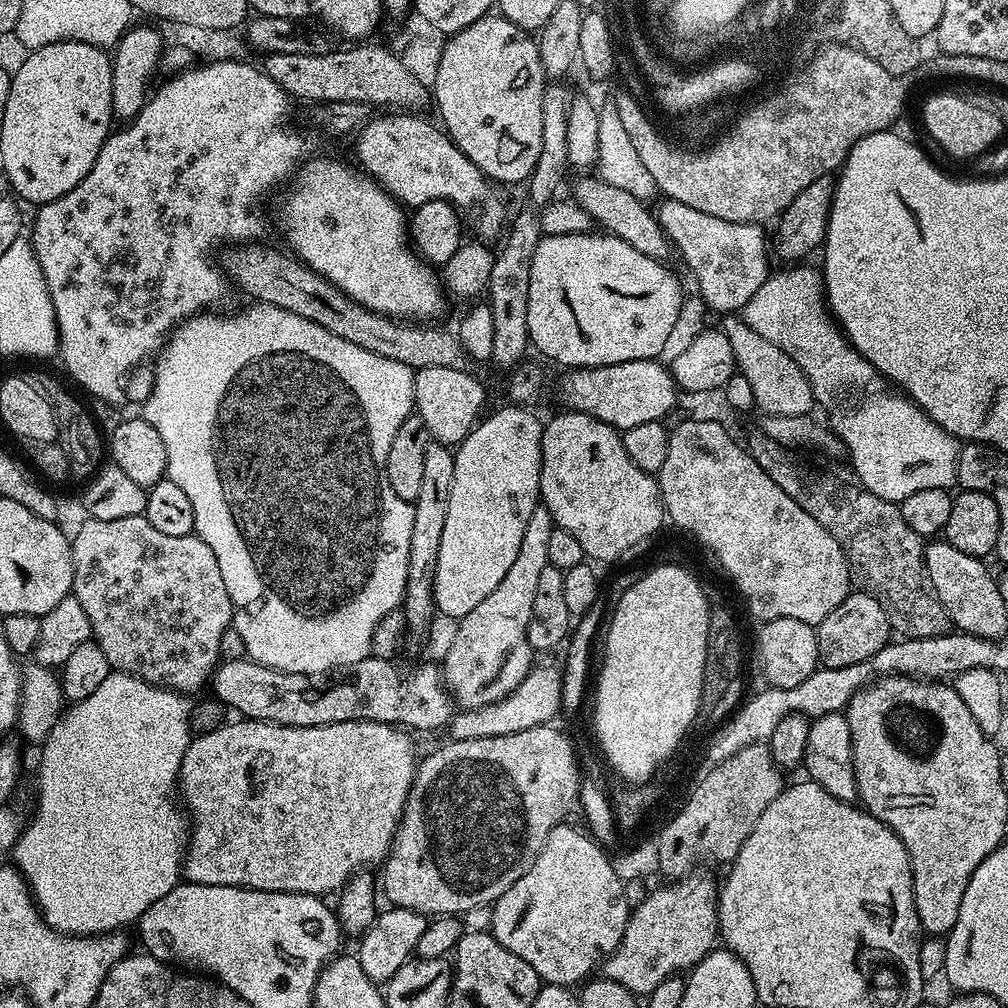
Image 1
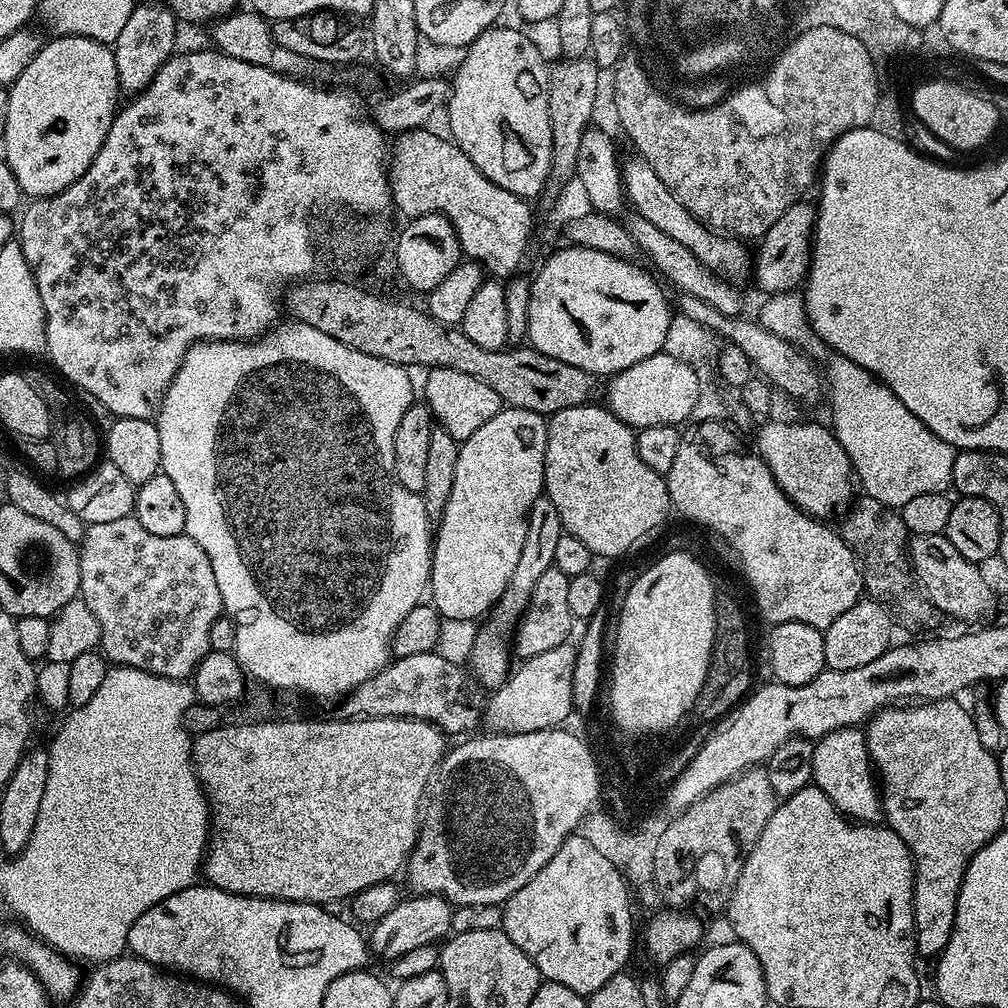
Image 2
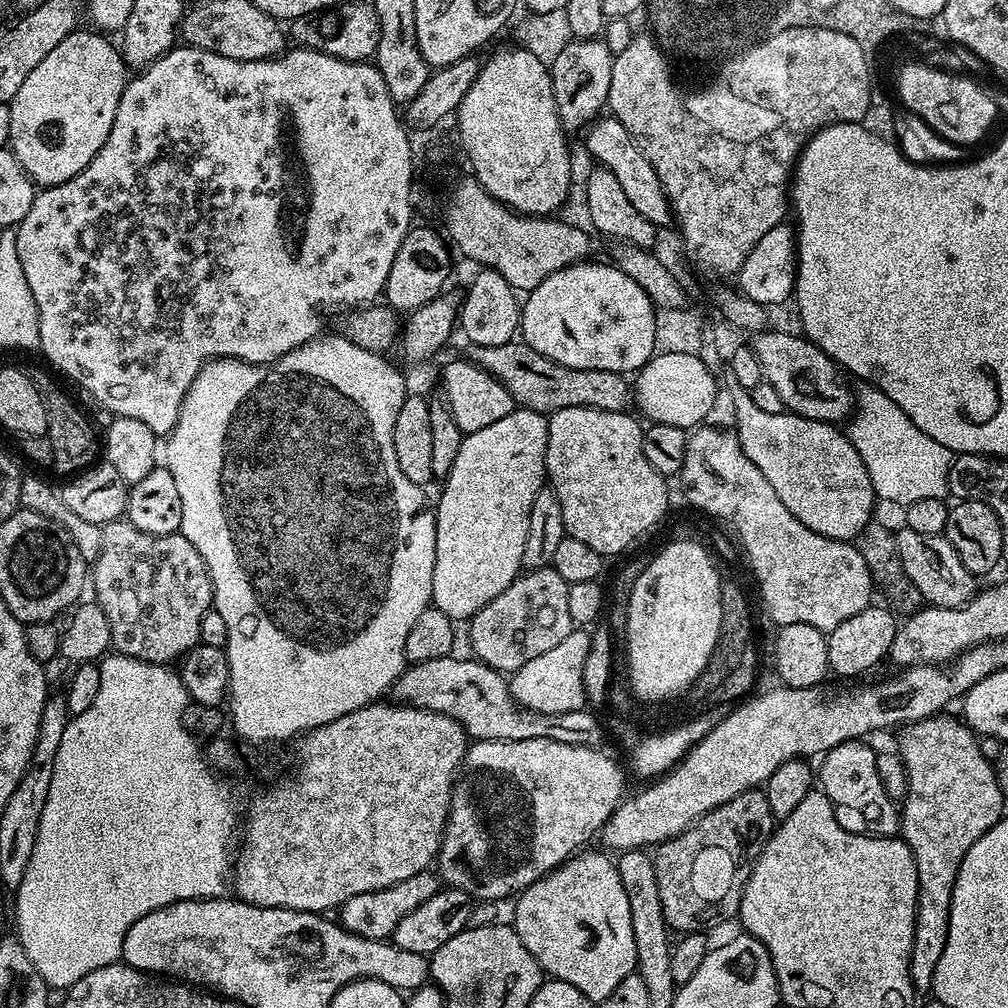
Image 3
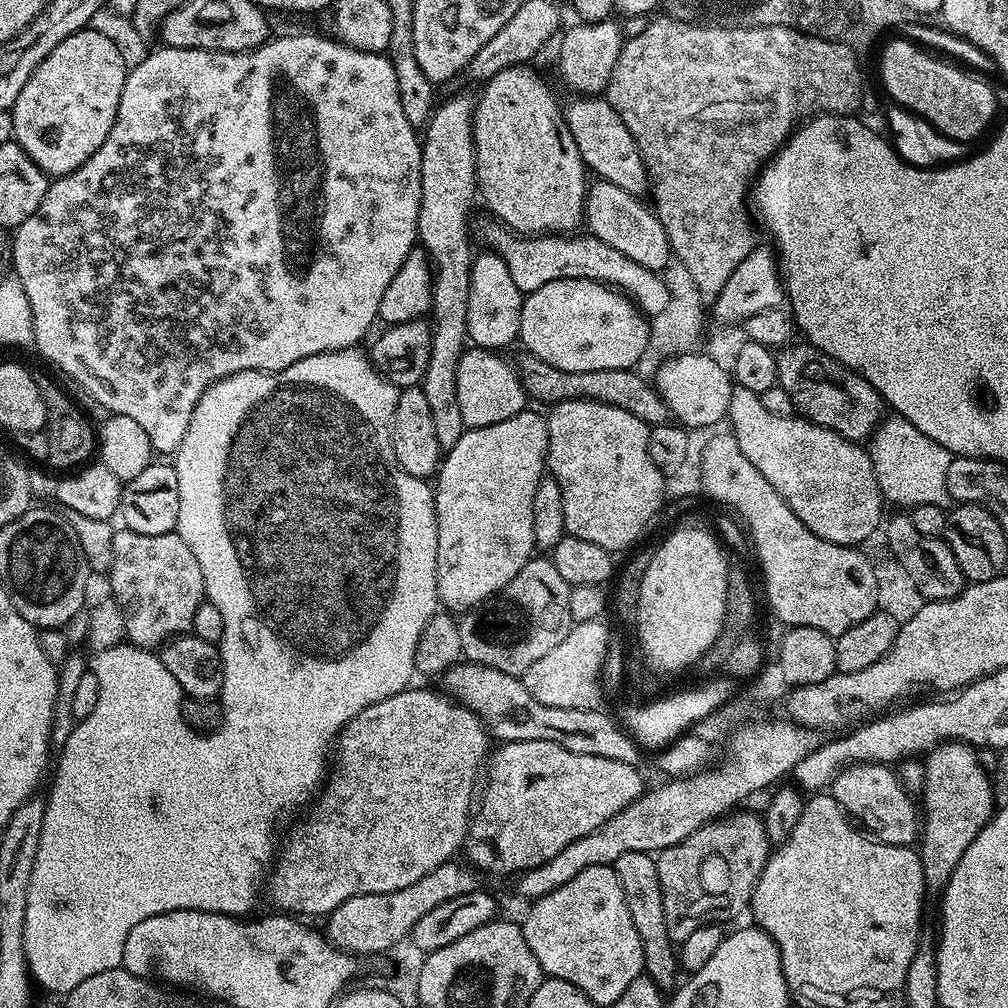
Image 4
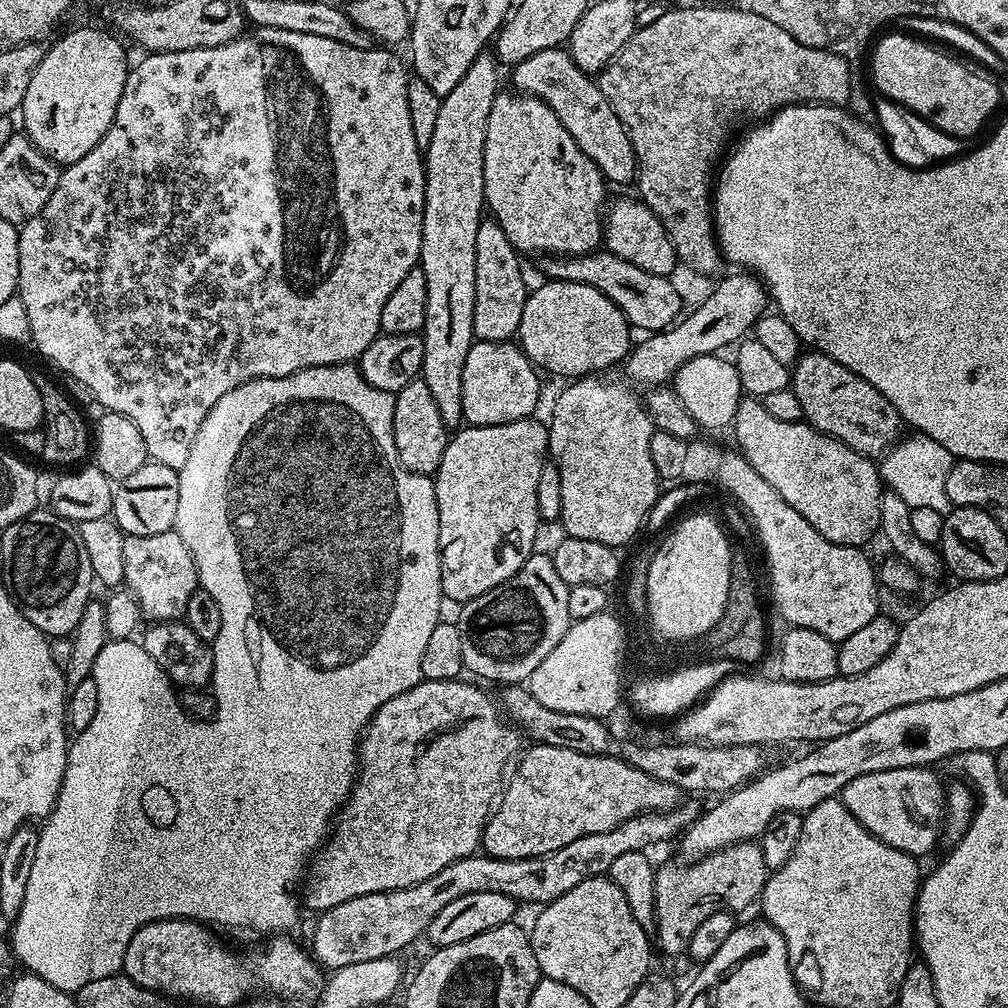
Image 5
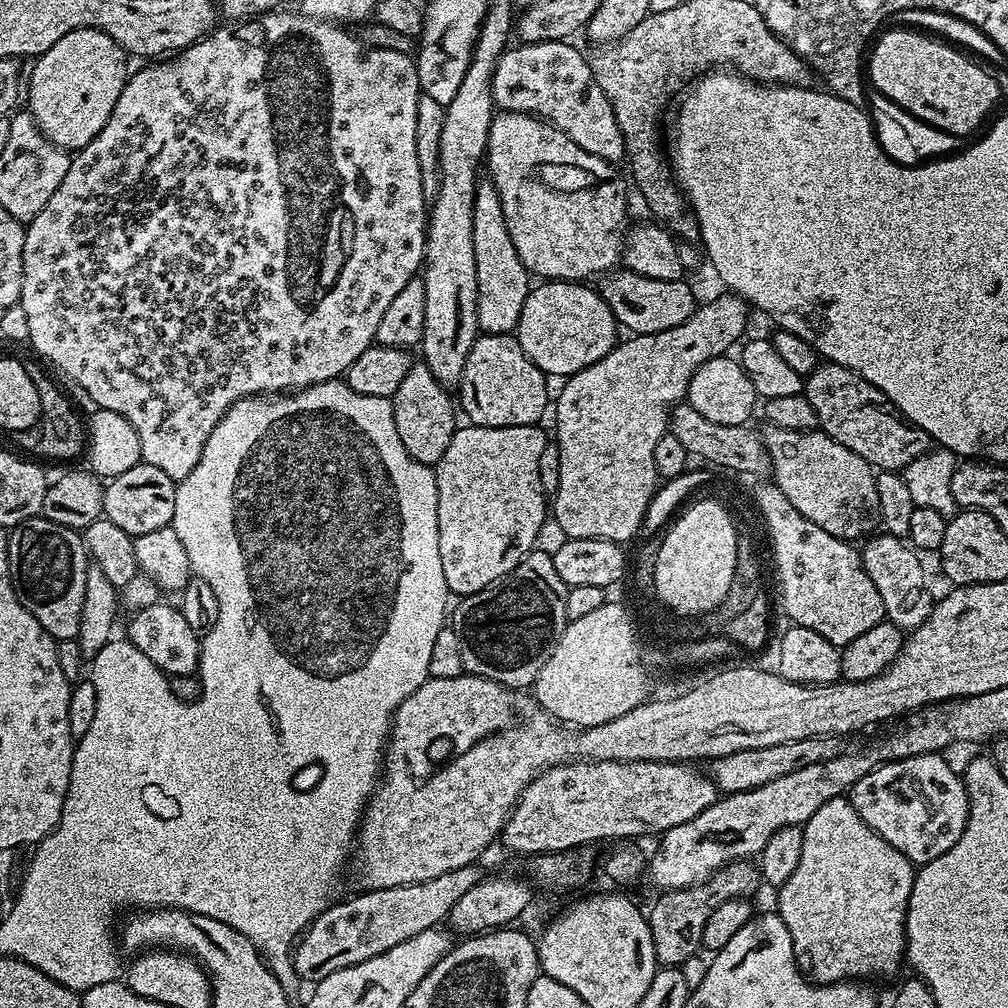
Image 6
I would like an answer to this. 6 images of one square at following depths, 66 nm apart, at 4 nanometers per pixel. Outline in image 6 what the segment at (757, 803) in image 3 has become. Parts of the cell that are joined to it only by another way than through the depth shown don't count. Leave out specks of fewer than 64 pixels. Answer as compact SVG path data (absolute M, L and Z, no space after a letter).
M735 860L733 864L717 870L709 880L703 880L701 884L696 884L693 888L673 888L661 891L657 895L660 897L653 902L652 909L647 909L646 912L648 925L652 931L657 965L682 966L691 956L697 955L702 948L702 929L706 927L706 918L710 918L710 914L714 914L714 910L722 906L722 902L751 897L751 892L756 888L756 880L758 884L758 868L755 863L748 860Z

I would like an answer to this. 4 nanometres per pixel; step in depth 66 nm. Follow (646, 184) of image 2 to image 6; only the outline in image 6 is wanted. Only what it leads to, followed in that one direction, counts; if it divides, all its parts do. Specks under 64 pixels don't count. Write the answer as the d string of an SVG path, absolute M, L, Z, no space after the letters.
M551 40L541 44L521 43L519 47L509 47L498 58L492 79L493 105L506 112L528 112L532 116L547 120L558 130L562 130L562 134L566 134L570 142L582 146L586 154L594 154L613 166L619 165L619 160L623 161L626 156L622 130L618 130L614 110L606 94L602 94L602 86L598 86L594 78L589 57L587 55L584 57L572 42L563 40Z

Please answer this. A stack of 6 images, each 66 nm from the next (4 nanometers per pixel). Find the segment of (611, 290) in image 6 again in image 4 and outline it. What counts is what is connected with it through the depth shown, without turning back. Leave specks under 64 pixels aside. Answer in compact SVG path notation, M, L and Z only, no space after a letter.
M499 223L492 225L484 232L484 240L489 249L497 252L510 266L510 274L514 274L514 286L525 294L546 286L546 282L558 282L566 278L582 278L596 280L607 284L621 292L644 313L651 318L661 314L669 306L670 290L663 281L661 273L646 270L646 266L638 266L638 262L626 258L614 246L606 246L598 237L591 234L545 234L543 236L521 236Z

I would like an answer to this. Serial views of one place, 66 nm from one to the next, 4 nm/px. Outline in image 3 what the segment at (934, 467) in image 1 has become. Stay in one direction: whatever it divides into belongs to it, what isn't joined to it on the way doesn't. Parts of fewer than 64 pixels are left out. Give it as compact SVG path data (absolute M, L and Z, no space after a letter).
M871 386L855 393L854 415L847 421L846 433L858 452L873 484L875 495L882 501L907 506L922 498L944 500L948 496L948 475L954 455L942 442L934 442L930 434L922 434L902 410L894 406L882 390Z

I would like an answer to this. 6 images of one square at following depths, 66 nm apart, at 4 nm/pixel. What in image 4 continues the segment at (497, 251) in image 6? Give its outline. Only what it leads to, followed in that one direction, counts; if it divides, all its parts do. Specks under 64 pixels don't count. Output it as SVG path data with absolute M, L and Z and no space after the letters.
M491 250L477 251L472 257L472 269L470 270L470 290L466 302L466 330L467 339L477 348L489 350L504 350L507 344L516 344L520 327L522 326L522 306L524 305L525 293L514 286L514 274L510 274L510 266L502 262L497 252Z

